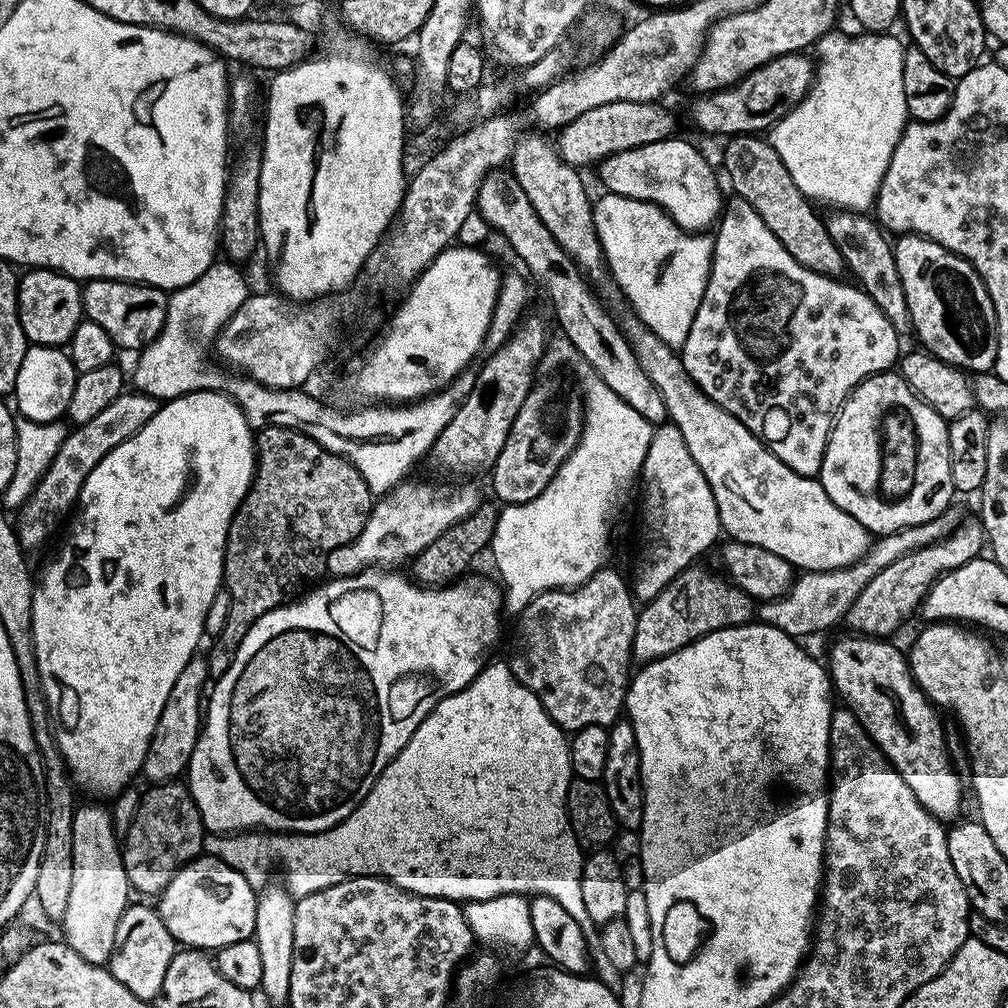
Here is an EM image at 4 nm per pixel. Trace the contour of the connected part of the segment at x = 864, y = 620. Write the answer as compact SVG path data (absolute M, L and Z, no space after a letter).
M967 519L955 532L926 548L914 548L900 554L893 564L877 571L872 580L858 594L846 617L857 633L868 638L888 638L892 631L924 603L928 589L944 575L966 562L977 559L986 548L986 533L979 519Z

